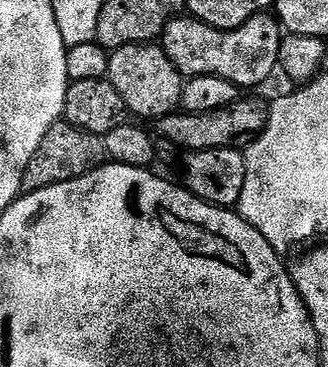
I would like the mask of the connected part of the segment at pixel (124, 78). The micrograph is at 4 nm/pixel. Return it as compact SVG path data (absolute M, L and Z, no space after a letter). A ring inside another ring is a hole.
M133 42L109 51L110 63L106 69L108 81L120 92L127 111L138 118L166 118L182 104L184 76L168 60L161 45Z

